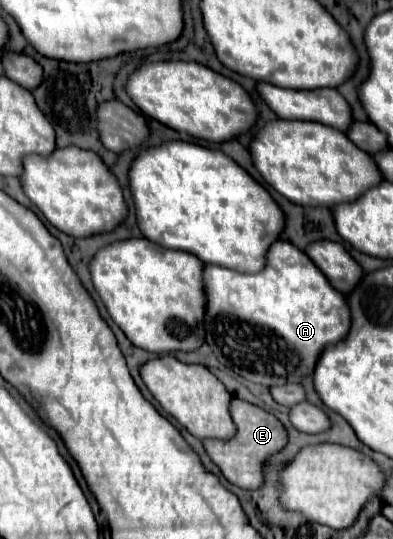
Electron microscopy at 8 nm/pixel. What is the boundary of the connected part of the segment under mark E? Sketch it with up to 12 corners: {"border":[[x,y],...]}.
{"border":[[234,398],[232,440],[204,440],[228,482],[258,490],[264,462],[288,432],[270,412]]}

